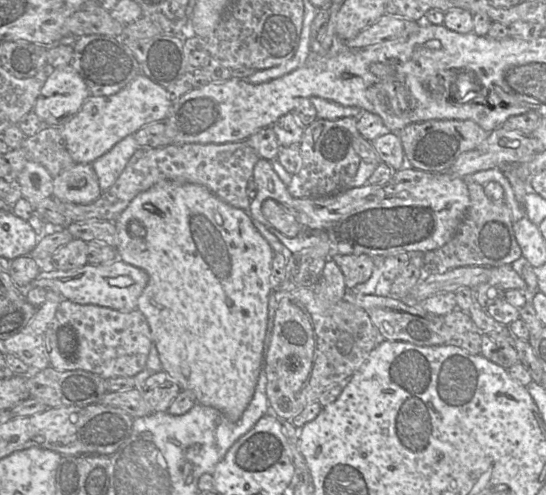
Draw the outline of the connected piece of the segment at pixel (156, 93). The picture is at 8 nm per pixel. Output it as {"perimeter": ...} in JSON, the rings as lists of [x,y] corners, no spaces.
{"perimeter":[[[140,75],[116,94],[113,94],[110,96],[91,96],[90,95],[86,99],[84,104],[82,105],[81,109],[74,116],[72,116],[68,121],[66,121],[61,126],[51,126],[51,127],[60,127],[65,146],[66,146],[69,154],[71,155],[72,159],[76,163],[79,163],[79,164],[90,163],[91,164],[94,160],[96,160],[97,158],[99,158],[100,156],[105,154],[107,151],[109,151],[115,144],[117,144],[123,138],[125,138],[129,135],[134,135],[142,127],[144,127],[150,123],[164,121],[170,112],[172,102],[173,101],[169,98],[169,95],[164,87],[162,87],[159,84],[156,84],[155,82],[150,80],[148,77],[146,77],[145,75]]]}

